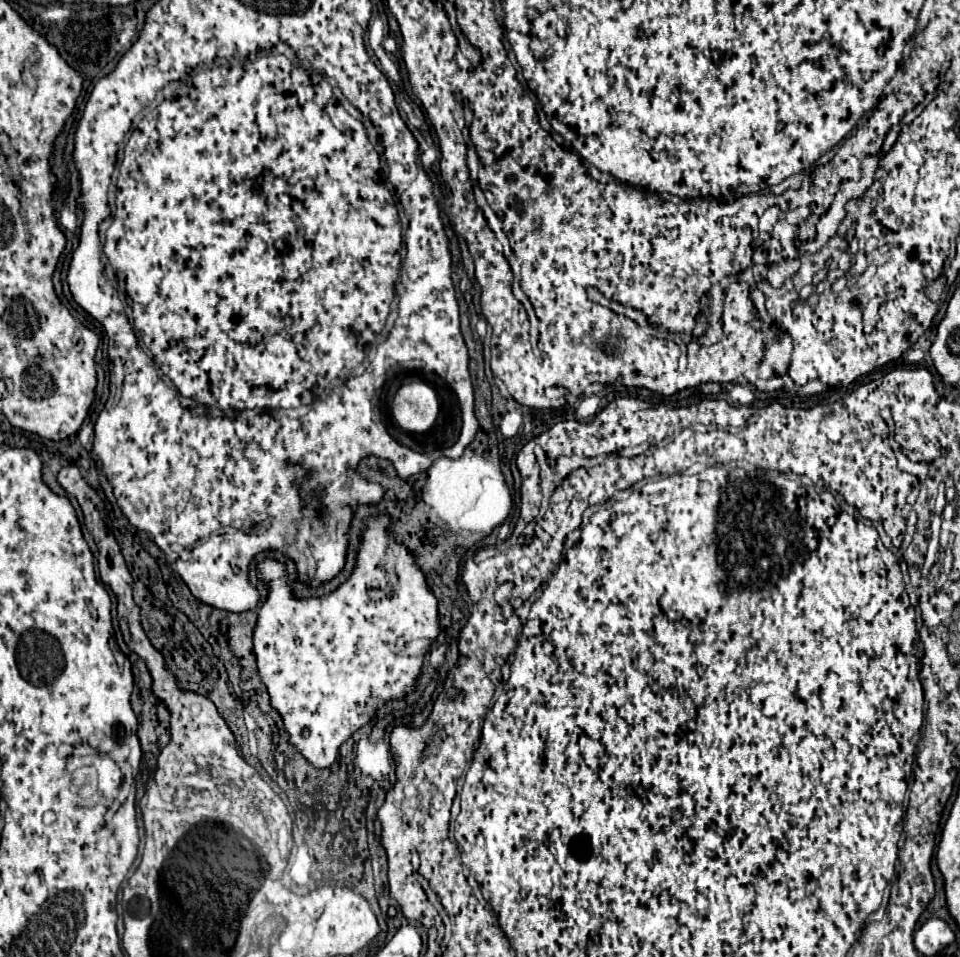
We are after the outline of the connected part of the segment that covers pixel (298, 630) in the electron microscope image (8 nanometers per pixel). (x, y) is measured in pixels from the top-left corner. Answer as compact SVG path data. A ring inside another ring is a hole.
M385 513L367 517L349 579L325 597L289 597L287 565L269 557L257 563L257 579L263 581L269 591L253 629L253 651L257 657L259 677L267 687L271 707L283 717L289 745L293 745L295 751L299 751L315 769L331 767L337 759L339 747L351 739L357 729L367 725L385 703L405 699L415 691L425 653L429 651L425 647L429 647L441 631L439 603L425 579L425 573L417 567L415 555L405 547L405 543L397 539L391 543L393 539L391 523L385 519Z

